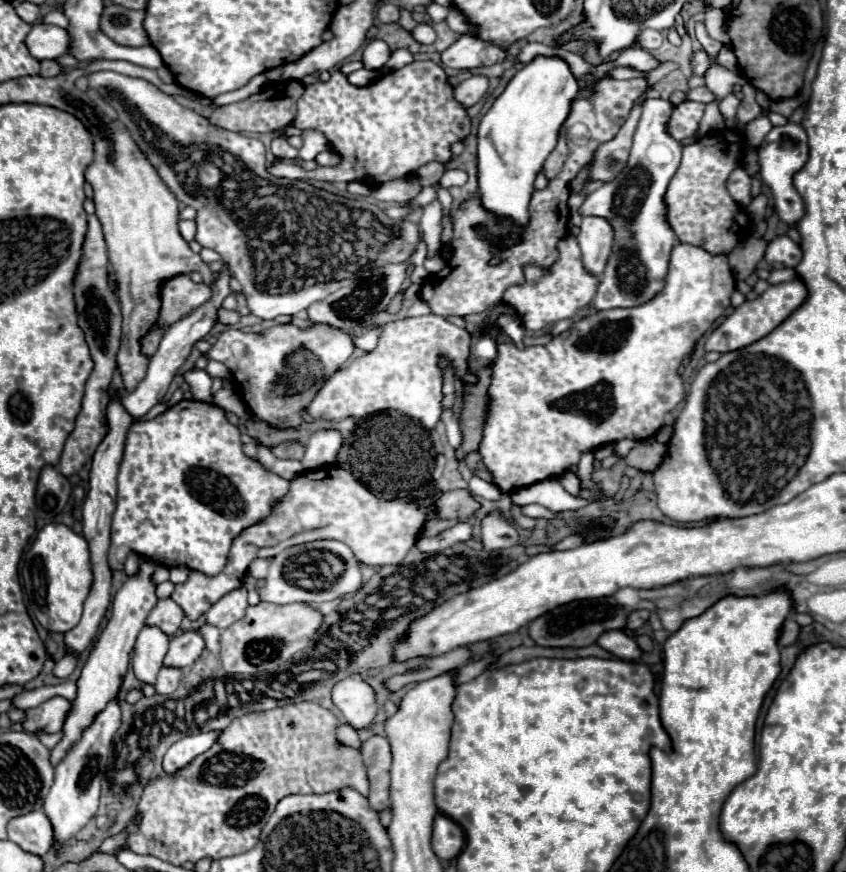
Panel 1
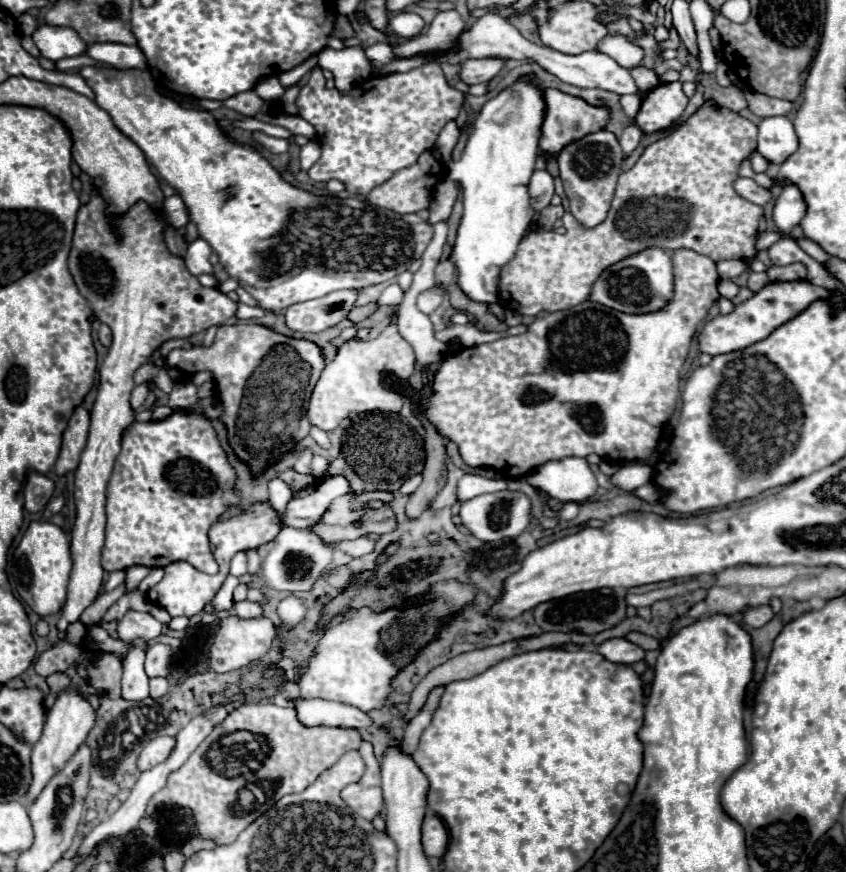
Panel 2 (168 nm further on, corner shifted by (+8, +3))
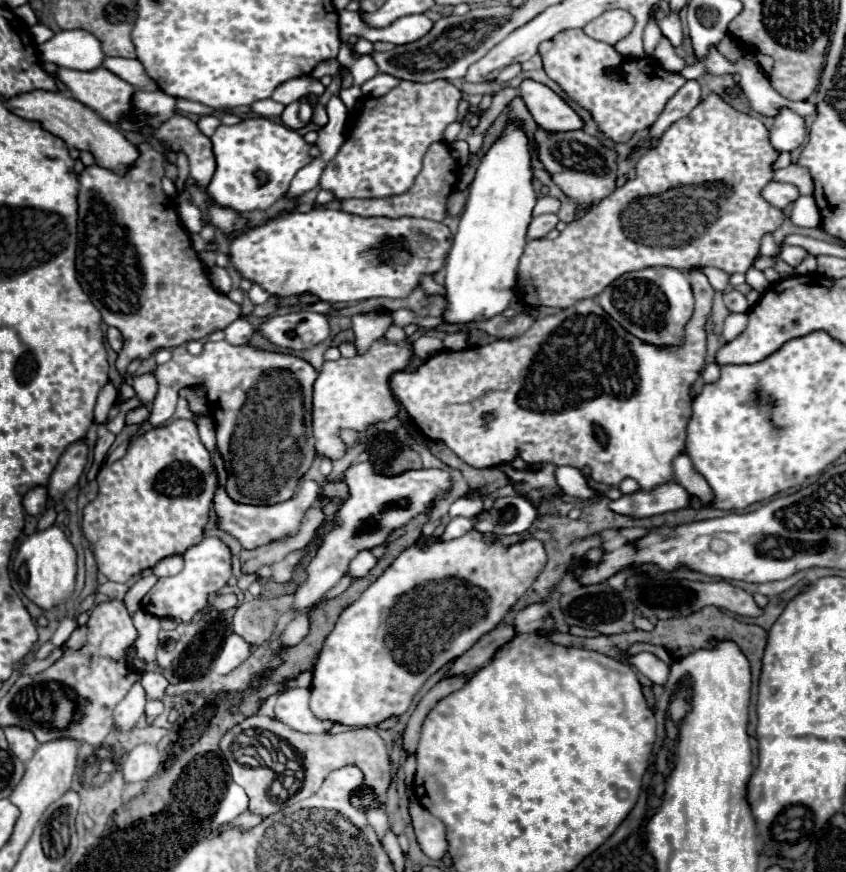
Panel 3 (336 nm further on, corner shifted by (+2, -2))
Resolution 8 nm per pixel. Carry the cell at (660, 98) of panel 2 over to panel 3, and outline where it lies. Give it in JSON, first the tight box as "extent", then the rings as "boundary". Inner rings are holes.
{"extent":[540,29,686,143],"boundary":[[[568,29],[544,41],[540,55],[546,75],[582,109],[590,111],[598,129],[614,143],[626,143],[634,133],[650,129],[666,101],[686,83],[680,73],[662,69],[656,59],[628,59],[612,45],[588,37],[582,29]]]}

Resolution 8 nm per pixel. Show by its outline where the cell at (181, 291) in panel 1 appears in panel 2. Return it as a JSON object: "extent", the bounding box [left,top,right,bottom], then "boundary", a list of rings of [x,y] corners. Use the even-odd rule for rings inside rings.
{"extent":[58,190,238,630],"boundary":[[[92,190],[92,198],[86,206],[80,206],[76,216],[76,230],[74,230],[74,244],[70,252],[70,272],[74,276],[74,282],[80,290],[80,294],[90,302],[94,316],[98,322],[104,322],[110,326],[114,342],[108,348],[108,354],[100,366],[100,384],[96,402],[92,408],[92,424],[90,424],[90,438],[88,444],[80,456],[80,464],[76,468],[76,522],[72,528],[72,574],[68,584],[68,600],[62,608],[62,616],[58,620],[58,630],[66,630],[70,624],[78,622],[82,612],[98,598],[102,590],[104,580],[104,568],[100,564],[102,560],[102,546],[104,546],[104,526],[106,526],[106,486],[112,474],[112,466],[116,460],[116,454],[120,452],[120,440],[122,432],[136,420],[134,410],[130,406],[130,392],[134,388],[134,372],[148,362],[148,356],[158,348],[162,342],[172,338],[188,338],[192,334],[204,332],[210,326],[220,326],[234,318],[238,304],[230,300],[226,294],[222,294],[216,288],[204,288],[196,276],[192,276],[182,258],[170,256],[166,252],[164,240],[162,240],[162,228],[164,220],[160,216],[154,216],[156,212],[150,210],[148,204],[136,204],[130,208],[130,212],[120,218],[118,222],[112,222],[110,216],[104,216],[104,200]],[[112,226],[116,226],[122,234],[122,240],[112,234]]]}

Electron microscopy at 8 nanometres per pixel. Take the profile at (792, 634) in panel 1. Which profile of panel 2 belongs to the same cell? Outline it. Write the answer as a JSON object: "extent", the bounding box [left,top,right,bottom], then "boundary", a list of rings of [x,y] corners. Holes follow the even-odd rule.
{"extent":[740,606,774,628],"boundary":[[[760,606],[760,608],[754,608],[754,610],[746,610],[740,616],[750,628],[762,628],[774,618],[774,612],[772,612],[770,606]]]}

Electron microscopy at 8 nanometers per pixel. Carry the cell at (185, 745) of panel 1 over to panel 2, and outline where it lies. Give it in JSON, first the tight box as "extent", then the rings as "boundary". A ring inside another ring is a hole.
{"extent":[138,736,176,770],"boundary":[[[158,736],[154,740],[150,740],[150,744],[144,746],[140,758],[138,758],[138,768],[140,770],[150,770],[152,766],[164,762],[170,752],[176,746],[176,738],[174,736]]]}

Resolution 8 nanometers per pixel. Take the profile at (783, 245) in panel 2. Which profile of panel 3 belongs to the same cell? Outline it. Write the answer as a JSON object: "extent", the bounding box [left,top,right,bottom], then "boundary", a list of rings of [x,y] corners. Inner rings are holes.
{"extent":[780,245,808,267],"boundary":[[[784,245],[782,251],[780,251],[780,257],[782,257],[790,267],[798,267],[798,265],[808,257],[808,251],[802,249],[802,247],[790,247],[790,245]]]}

